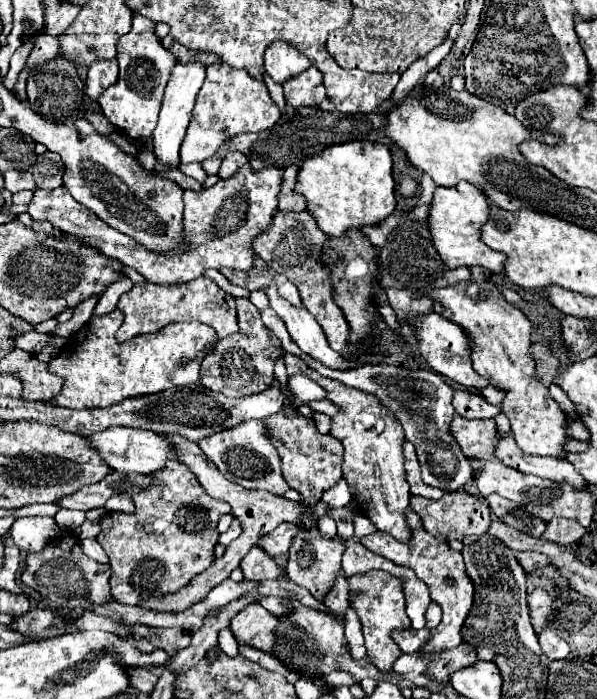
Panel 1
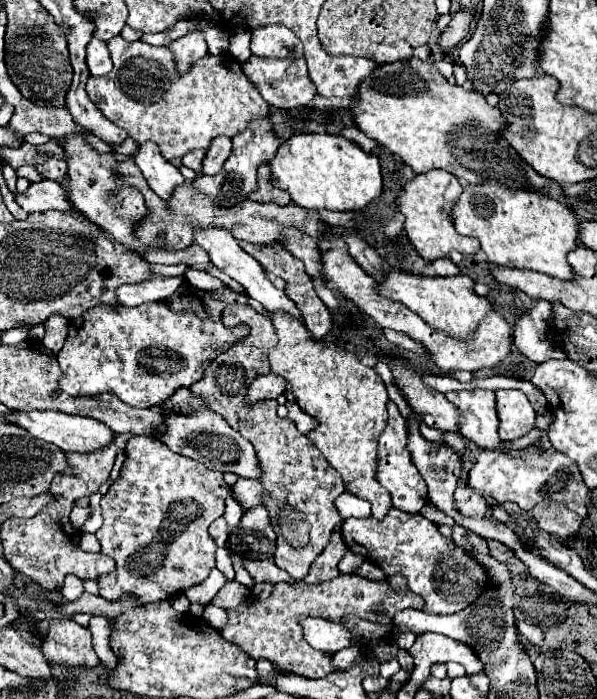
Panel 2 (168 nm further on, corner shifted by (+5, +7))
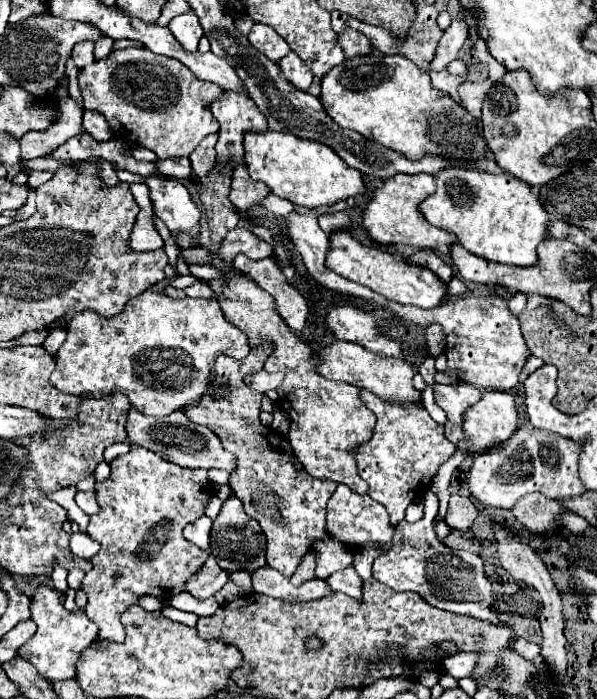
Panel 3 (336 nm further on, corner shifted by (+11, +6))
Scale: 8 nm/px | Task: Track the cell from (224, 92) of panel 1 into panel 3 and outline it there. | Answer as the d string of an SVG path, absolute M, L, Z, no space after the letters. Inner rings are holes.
M131 47L111 51L109 57L95 61L79 71L79 89L83 95L85 109L95 109L103 113L111 125L113 137L131 145L139 143L151 149L159 159L189 157L189 151L193 151L193 147L197 147L203 137L219 131L219 123L213 119L209 105L213 99L217 99L217 95L221 95L221 87L197 79L181 61L165 55L155 55L149 49Z

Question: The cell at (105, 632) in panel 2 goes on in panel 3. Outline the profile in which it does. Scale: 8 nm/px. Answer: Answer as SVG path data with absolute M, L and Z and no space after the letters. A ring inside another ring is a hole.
M131 445L131 451L127 455L115 457L111 463L111 475L107 481L95 485L95 495L99 503L99 513L89 517L87 533L91 539L95 539L101 549L97 555L91 557L93 569L85 573L85 579L81 581L81 591L87 595L87 617L99 625L99 639L123 639L123 627L121 627L121 613L137 603L139 595L155 595L163 601L171 599L173 595L183 591L185 581L197 573L203 563L207 561L209 553L201 551L199 547L193 547L183 537L185 523L191 523L193 519L199 519L203 515L207 499L215 493L213 485L207 485L207 471L205 469L185 469L177 467L159 455L153 455L153 451L145 451L145 447Z

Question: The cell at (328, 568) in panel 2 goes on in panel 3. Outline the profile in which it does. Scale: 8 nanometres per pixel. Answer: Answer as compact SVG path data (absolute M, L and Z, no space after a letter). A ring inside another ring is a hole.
M307 553L305 555L305 559L299 563L299 567L297 567L297 571L293 573L293 577L291 577L291 583L297 583L297 585L301 585L301 583L305 583L305 579L313 579L315 577L315 557L313 557L313 553Z

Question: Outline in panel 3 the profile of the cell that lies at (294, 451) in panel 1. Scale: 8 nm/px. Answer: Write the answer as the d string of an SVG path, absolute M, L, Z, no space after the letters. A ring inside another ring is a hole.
M263 343L261 351L253 351L241 361L225 355L217 357L217 375L209 385L209 395L189 407L185 415L193 419L193 423L209 427L221 439L223 449L237 457L235 471L229 475L229 487L233 495L241 499L245 513L261 525L267 537L267 565L291 577L303 555L309 553L311 543L325 537L325 505L337 485L313 479L305 471L293 471L293 449L285 435L271 429L267 431L267 427L261 425L259 413L263 395L245 387L243 377L263 369L267 351L271 351L271 347Z

